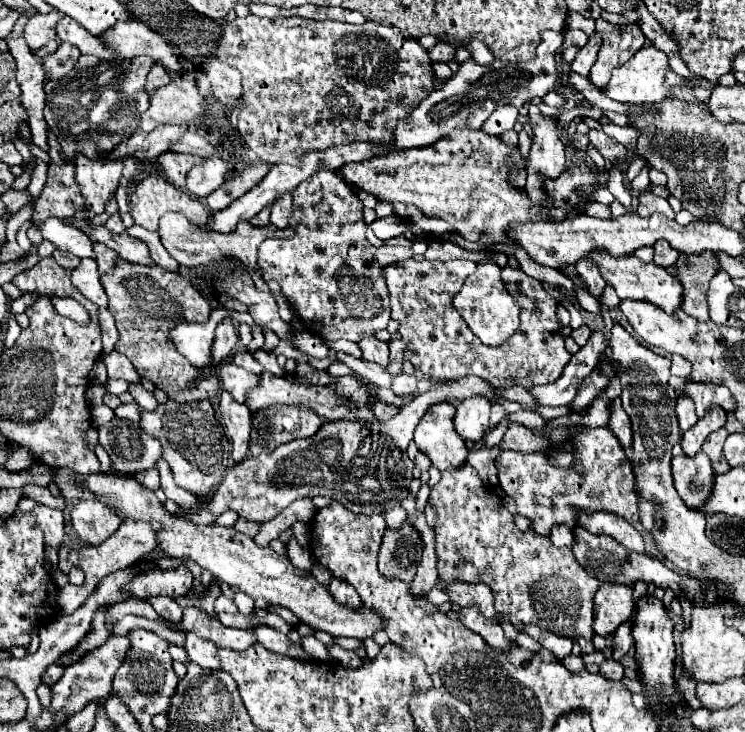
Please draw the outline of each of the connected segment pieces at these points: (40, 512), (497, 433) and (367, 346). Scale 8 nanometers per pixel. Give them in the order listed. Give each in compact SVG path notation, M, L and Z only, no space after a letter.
M39 504L31 514L37 518L39 526L41 526L43 532L45 532L45 546L49 546L49 548L59 548L59 546L63 544L63 536L65 536L63 512Z
M504 417L499 425L493 429L490 433L487 434L486 439L482 442L480 448L490 448L494 445L498 445L501 442L507 428L509 426L509 420L507 417Z
M367 336L359 342L361 350L363 350L363 360L369 360L369 362L375 362L383 368L389 366L389 348L385 342L377 340L375 336Z

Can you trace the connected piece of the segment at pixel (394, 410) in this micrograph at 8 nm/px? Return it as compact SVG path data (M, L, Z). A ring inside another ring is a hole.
M381 400L369 402L369 406L371 406L373 414L375 414L379 420L389 420L389 418L393 418L395 414L399 414L399 408L397 408L397 406L385 404L385 402L381 402Z

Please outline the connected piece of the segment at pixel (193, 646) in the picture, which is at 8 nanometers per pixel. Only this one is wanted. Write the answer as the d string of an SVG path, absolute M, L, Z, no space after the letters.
M187 632L185 650L189 654L189 660L199 664L205 670L221 670L219 658L217 658L217 646L209 640L197 638L193 632Z

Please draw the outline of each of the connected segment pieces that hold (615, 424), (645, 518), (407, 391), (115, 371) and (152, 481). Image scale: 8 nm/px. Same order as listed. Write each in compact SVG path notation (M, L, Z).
M615 398L615 402L613 402L609 428L611 428L613 434L617 434L617 440L621 442L621 446L625 450L629 450L631 444L633 444L633 432L631 432L631 420L629 420L627 412L621 406L621 398Z
M639 497L638 508L641 517L641 523L643 524L643 526L648 532L651 532L651 530L654 527L654 519L652 515L654 511L654 507L652 503Z
M403 372L403 374L395 376L391 390L393 390L397 396L411 396L411 394L417 392L417 378Z
M113 350L103 356L103 364L107 368L109 378L123 378L127 382L139 382L139 376L137 376L133 364L123 354Z
M149 468L149 470L145 470L141 474L135 474L135 476L137 476L137 482L141 486L145 486L145 488L149 488L153 492L159 490L159 472L155 468Z

